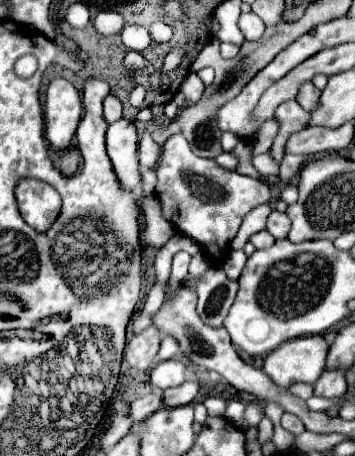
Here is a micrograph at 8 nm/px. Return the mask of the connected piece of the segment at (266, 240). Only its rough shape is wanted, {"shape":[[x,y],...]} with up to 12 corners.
{"shape":[[267,230],[253,234],[255,248],[269,248],[275,242]]}

